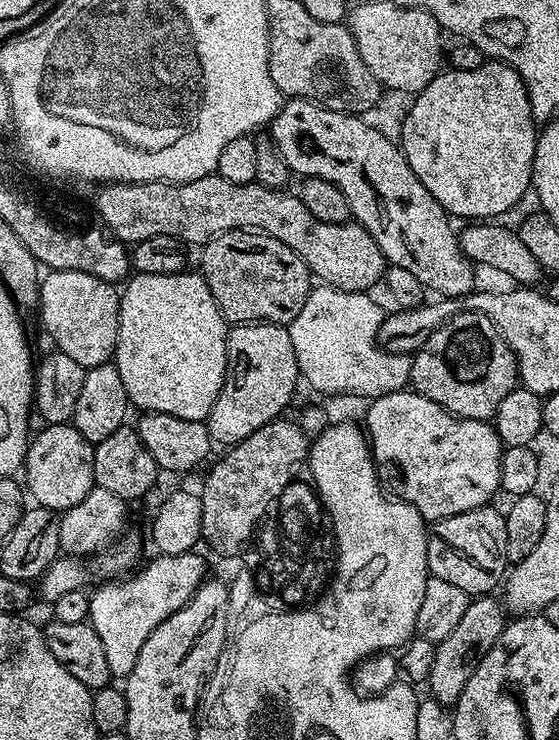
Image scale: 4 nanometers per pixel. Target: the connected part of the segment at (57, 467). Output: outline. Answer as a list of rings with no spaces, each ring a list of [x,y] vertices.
[[[72,423],[67,424],[50,424],[44,427],[41,427],[41,432],[31,437],[30,443],[28,445],[28,453],[24,455],[24,466],[22,469],[22,476],[25,476],[28,479],[28,488],[26,484],[26,492],[29,497],[32,496],[37,505],[41,508],[48,508],[51,512],[55,512],[57,514],[63,514],[67,508],[70,506],[78,506],[78,502],[82,502],[82,498],[86,498],[86,494],[90,494],[90,490],[96,483],[96,479],[94,478],[94,446],[92,443],[89,442],[86,438],[82,438],[82,434],[80,431],[75,428]]]

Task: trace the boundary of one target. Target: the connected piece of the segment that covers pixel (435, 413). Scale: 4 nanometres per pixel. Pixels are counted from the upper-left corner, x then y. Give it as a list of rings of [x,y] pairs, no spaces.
[[[415,390],[378,396],[369,404],[372,405],[368,408],[368,417],[362,420],[362,424],[372,450],[372,460],[376,463],[376,475],[380,477],[381,485],[391,489],[404,503],[414,506],[425,521],[445,520],[466,510],[483,508],[491,501],[488,499],[492,495],[500,492],[502,445],[495,427],[489,421],[454,416],[438,406],[438,402]]]

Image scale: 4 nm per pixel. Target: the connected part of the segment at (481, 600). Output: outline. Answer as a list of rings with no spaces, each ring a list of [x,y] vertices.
[[[492,594],[475,597],[466,606],[466,614],[462,614],[458,626],[454,626],[454,630],[450,630],[450,634],[446,634],[446,638],[436,645],[434,666],[430,666],[426,681],[426,688],[432,691],[429,692],[431,699],[445,706],[455,706],[484,653],[490,650],[490,646],[494,646],[494,642],[498,642],[506,623],[506,609],[494,597]]]

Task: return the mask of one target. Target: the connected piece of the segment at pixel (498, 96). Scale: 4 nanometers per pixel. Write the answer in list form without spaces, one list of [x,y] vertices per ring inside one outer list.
[[[486,62],[474,70],[458,70],[449,67],[442,70],[422,91],[415,93],[412,105],[408,108],[408,113],[404,116],[404,121],[400,124],[400,140],[398,147],[404,153],[406,162],[414,174],[418,174],[418,182],[430,190],[430,194],[444,208],[449,217],[465,216],[468,222],[484,222],[489,218],[500,218],[503,212],[508,212],[524,195],[529,195],[530,185],[532,183],[532,163],[536,153],[536,138],[538,135],[538,122],[532,117],[532,107],[528,97],[528,87],[522,82],[522,78],[509,64],[499,62]]]

